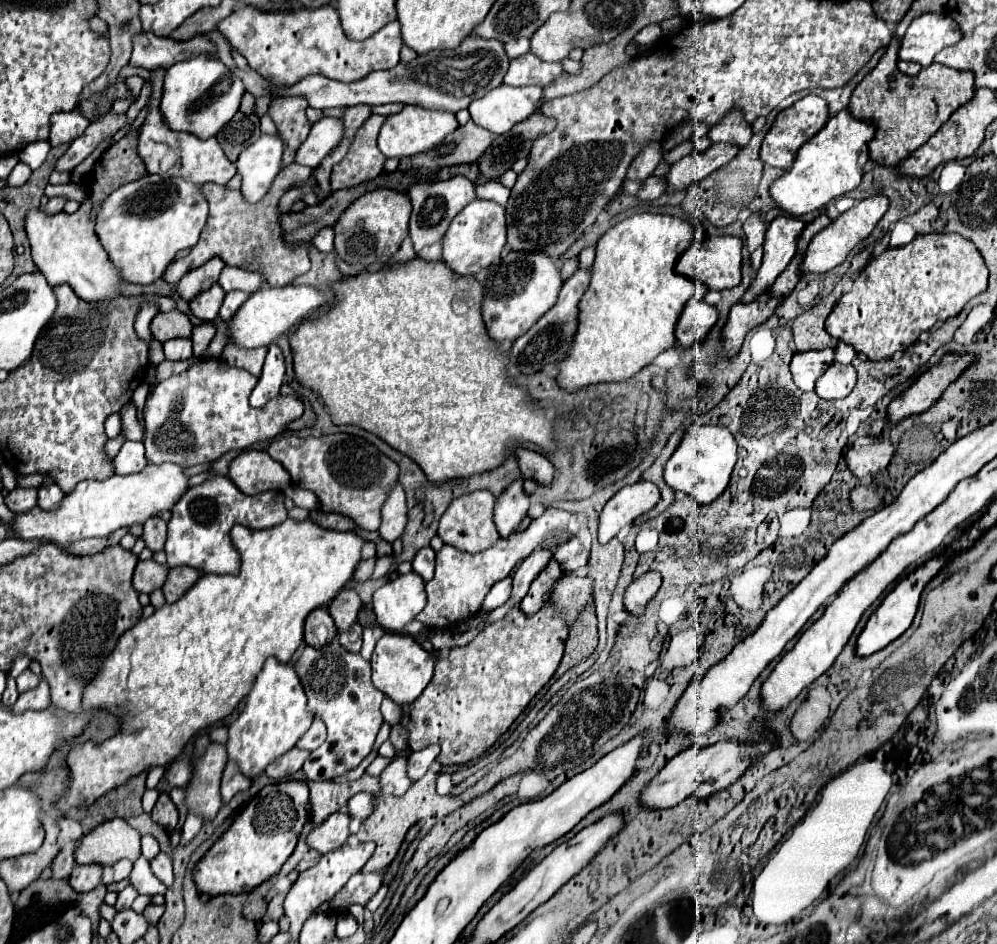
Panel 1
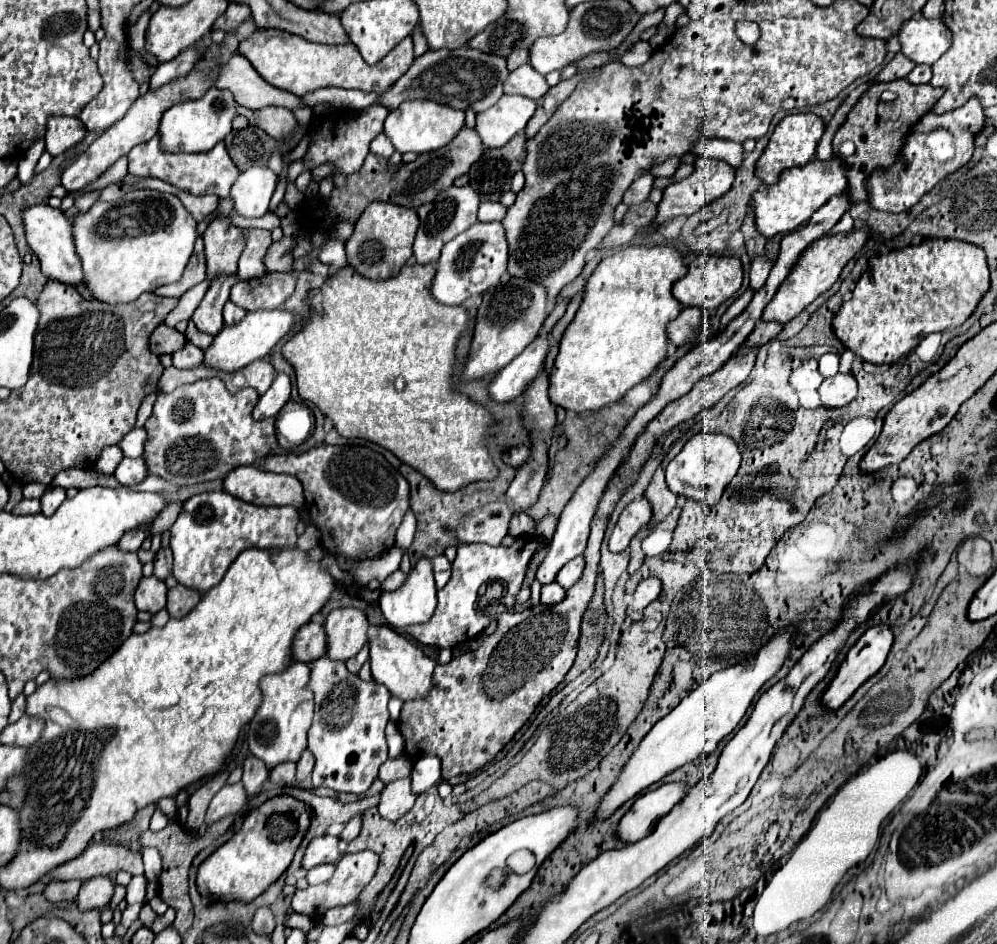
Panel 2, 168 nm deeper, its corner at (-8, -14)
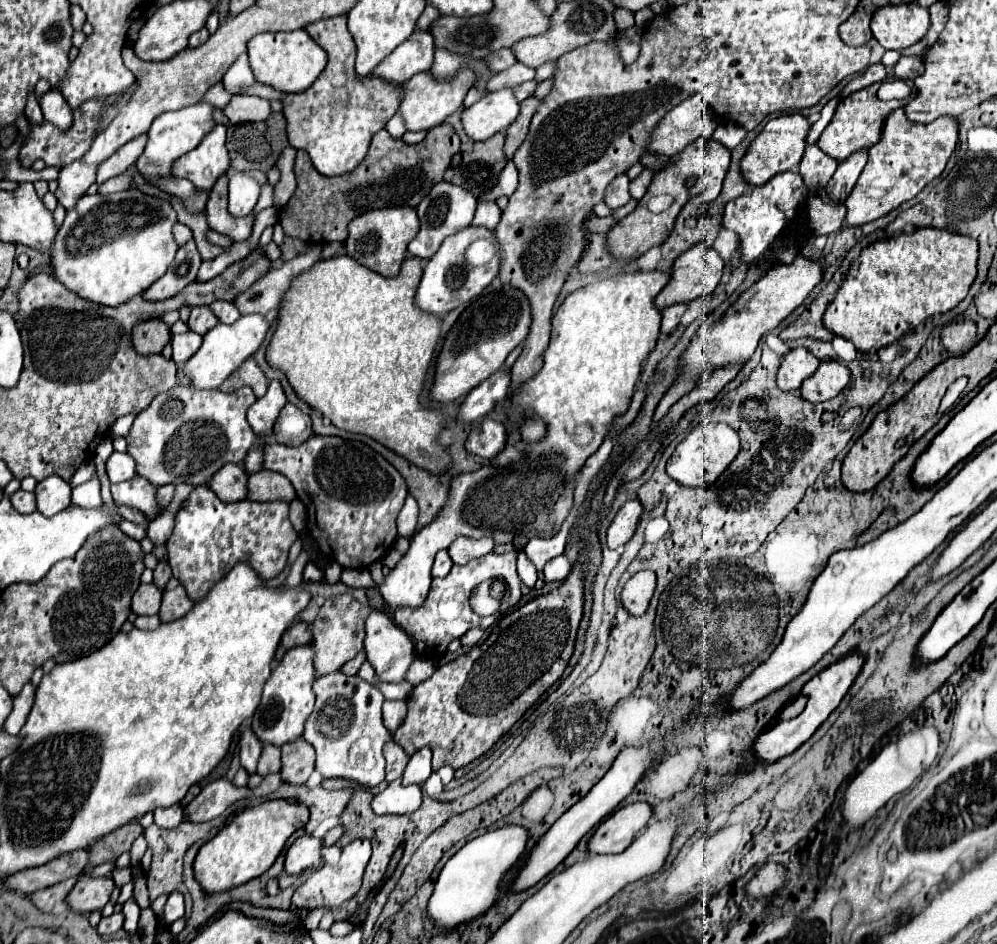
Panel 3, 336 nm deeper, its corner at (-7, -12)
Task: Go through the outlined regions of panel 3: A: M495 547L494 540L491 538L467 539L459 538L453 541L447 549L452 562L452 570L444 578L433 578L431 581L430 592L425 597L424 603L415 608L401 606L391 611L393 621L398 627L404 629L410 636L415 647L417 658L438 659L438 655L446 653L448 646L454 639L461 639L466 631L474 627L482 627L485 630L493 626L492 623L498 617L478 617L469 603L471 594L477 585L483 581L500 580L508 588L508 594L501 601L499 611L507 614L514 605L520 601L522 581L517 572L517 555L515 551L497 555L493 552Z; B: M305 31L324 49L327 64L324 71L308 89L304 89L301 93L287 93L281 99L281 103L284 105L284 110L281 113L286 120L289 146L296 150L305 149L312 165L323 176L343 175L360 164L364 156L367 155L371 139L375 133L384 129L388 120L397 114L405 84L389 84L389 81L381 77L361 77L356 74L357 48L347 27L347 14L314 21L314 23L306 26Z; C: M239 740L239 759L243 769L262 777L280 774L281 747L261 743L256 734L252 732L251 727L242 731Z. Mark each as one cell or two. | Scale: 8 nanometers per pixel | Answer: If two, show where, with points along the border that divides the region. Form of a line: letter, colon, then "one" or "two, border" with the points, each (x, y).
A: two, border (492, 552), (490, 551), (482, 556), (472, 558), (465, 564), (455, 564)
B: one
C: two, border (263, 744), (257, 760), (256, 773)

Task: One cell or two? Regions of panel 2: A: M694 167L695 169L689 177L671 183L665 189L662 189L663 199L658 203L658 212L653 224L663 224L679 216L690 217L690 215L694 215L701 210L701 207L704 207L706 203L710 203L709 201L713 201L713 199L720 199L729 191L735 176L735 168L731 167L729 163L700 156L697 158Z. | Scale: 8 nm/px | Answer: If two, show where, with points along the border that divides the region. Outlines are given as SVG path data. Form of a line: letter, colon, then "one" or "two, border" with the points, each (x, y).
A: one

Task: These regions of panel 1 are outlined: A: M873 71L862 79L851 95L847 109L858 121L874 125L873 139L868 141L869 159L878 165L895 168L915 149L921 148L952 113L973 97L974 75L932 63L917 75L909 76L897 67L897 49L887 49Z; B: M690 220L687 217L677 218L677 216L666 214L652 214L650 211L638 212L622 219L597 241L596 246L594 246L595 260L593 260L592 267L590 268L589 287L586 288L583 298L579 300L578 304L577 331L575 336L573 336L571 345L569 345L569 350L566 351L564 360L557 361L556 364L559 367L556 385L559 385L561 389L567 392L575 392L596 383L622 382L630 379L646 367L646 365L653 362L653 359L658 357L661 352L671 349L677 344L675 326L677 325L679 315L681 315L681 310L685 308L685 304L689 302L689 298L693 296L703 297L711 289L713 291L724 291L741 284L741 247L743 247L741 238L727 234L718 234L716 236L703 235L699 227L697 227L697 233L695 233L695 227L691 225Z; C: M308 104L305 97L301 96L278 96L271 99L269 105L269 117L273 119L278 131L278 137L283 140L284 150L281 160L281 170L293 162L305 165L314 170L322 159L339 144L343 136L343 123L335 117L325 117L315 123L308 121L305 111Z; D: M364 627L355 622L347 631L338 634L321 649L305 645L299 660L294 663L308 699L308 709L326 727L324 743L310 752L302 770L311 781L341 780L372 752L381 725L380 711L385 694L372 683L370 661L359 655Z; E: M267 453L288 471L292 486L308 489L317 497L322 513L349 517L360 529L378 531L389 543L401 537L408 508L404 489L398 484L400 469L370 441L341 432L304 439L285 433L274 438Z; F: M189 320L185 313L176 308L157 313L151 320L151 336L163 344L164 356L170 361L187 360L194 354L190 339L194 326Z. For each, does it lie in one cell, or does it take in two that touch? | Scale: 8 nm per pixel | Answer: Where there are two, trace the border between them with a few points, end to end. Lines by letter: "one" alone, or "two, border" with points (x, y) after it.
A: one
B: two, border (703, 235), (680, 255), (675, 262), (674, 269), (679, 274), (708, 289)
C: two, border (312, 124), (305, 139), (295, 151), (295, 161)
D: two, border (337, 637), (338, 642), (345, 648), (358, 653)
E: two, border (398, 484), (390, 492), (382, 505), (380, 511), (381, 521), (378, 530)
F: two, border (189, 338), (171, 338), (162, 343)

